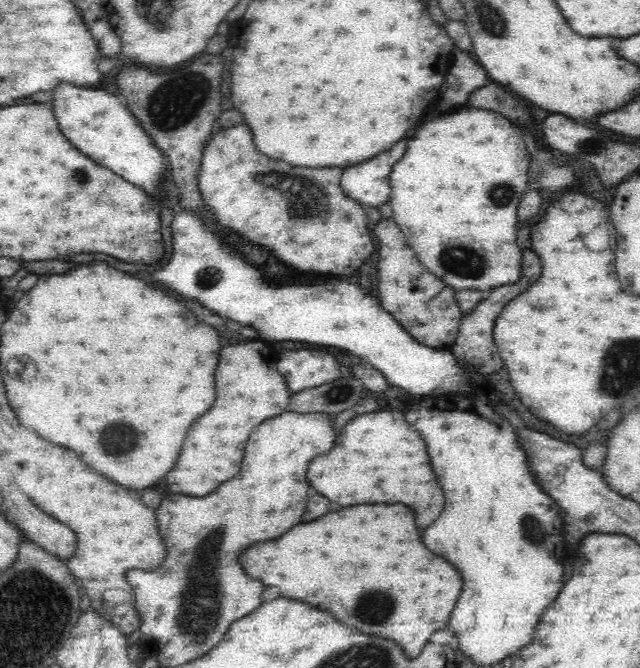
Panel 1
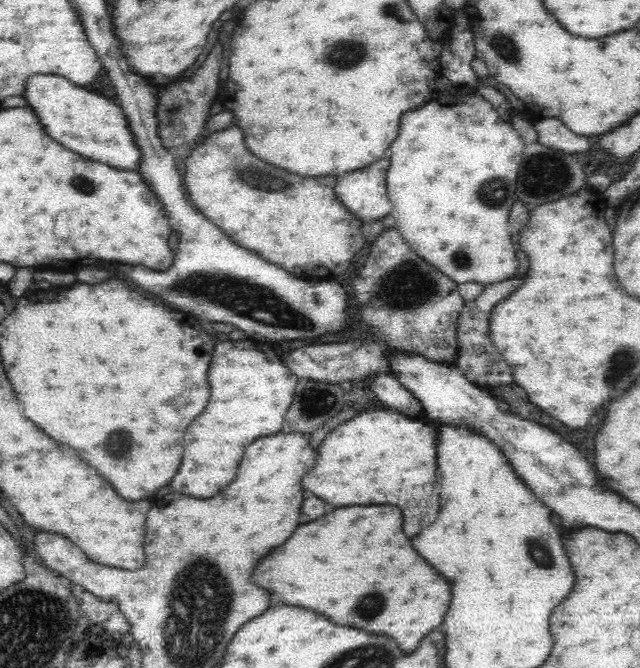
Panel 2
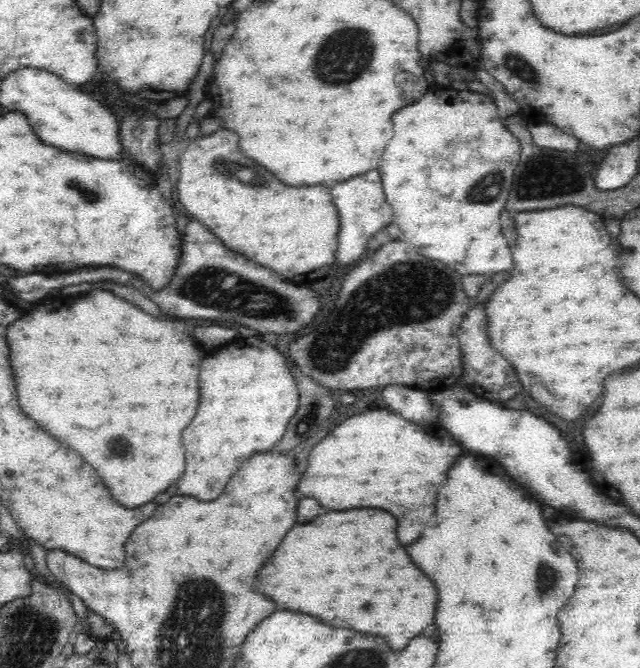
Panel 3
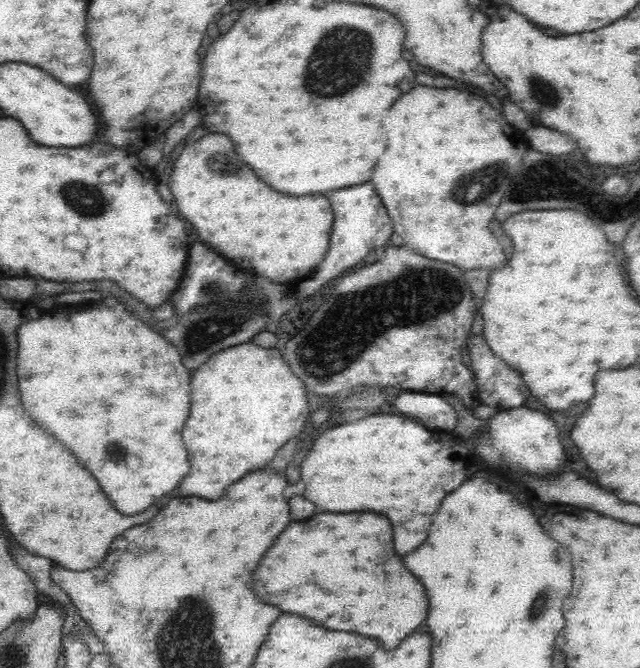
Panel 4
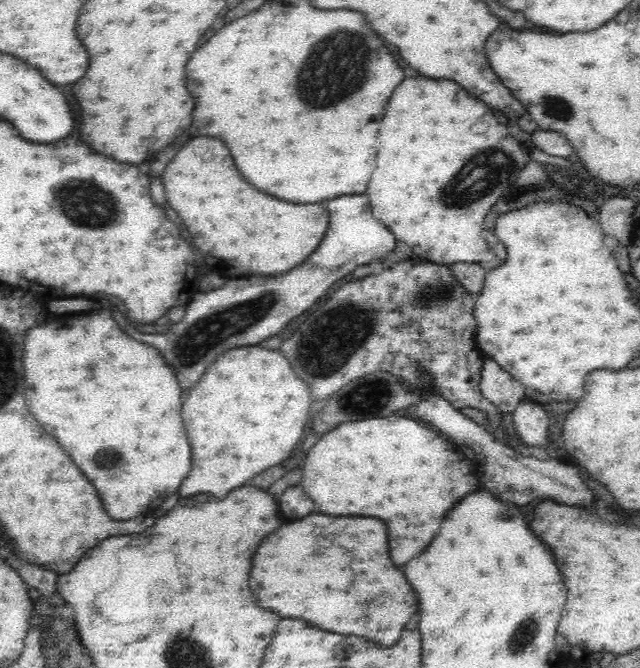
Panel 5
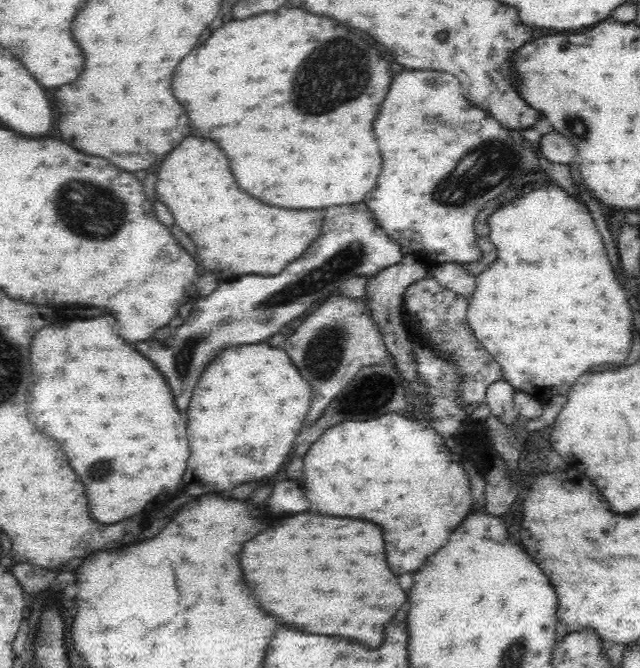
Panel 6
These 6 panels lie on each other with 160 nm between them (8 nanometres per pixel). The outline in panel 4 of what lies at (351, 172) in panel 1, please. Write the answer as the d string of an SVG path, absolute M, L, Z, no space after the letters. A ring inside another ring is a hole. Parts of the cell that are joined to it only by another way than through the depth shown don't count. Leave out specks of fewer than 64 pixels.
M370 182L358 184L358 186L340 188L330 192L331 207L334 212L334 230L332 230L332 240L330 240L328 254L324 257L324 262L310 272L308 278L304 278L298 284L298 290L302 298L314 294L324 282L340 278L342 272L350 270L354 264L366 258L371 250L384 246L392 234L392 220L386 212L386 208L380 200L380 196L374 192L374 186Z

